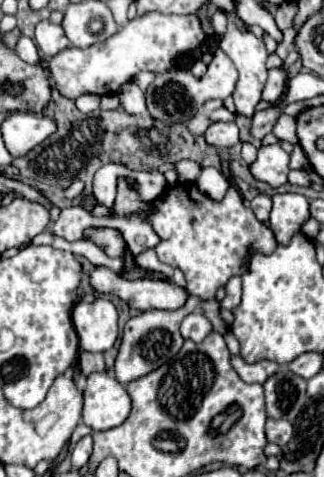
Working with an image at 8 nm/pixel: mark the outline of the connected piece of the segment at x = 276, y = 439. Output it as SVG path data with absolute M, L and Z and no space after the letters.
M267 419L265 435L269 443L277 443L279 447L283 447L293 437L293 425L285 419Z

